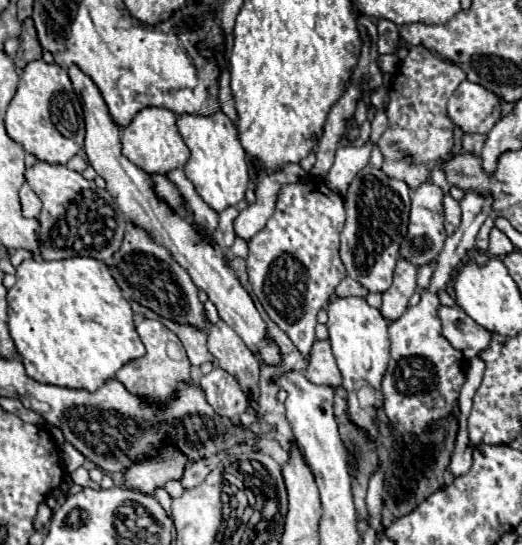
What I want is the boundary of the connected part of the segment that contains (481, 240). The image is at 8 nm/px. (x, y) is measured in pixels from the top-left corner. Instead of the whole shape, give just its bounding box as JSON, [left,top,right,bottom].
[477,219,493,251]

